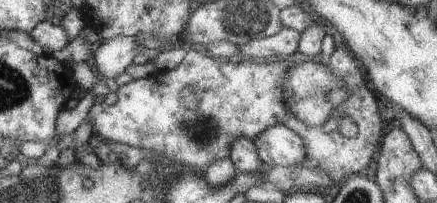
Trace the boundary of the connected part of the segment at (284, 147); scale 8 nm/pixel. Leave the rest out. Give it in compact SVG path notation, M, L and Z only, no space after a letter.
M284 124L264 131L253 143L265 165L302 166L307 161L304 141Z

